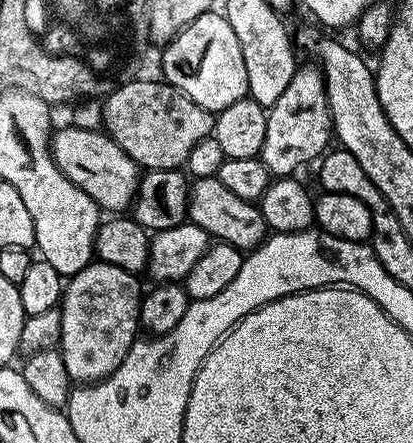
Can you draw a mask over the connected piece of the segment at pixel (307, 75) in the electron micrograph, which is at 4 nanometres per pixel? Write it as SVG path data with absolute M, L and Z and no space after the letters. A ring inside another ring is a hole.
M310 65L296 67L288 87L268 109L265 140L259 159L275 178L290 177L303 164L316 161L328 149L328 142L333 138L334 126L323 73L316 65Z

